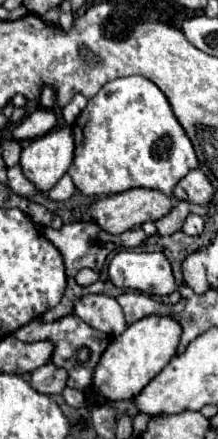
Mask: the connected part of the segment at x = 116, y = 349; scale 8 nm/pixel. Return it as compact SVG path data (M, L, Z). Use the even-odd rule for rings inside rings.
M148 315L112 339L94 371L94 389L108 401L136 397L176 355L182 327L172 317Z

